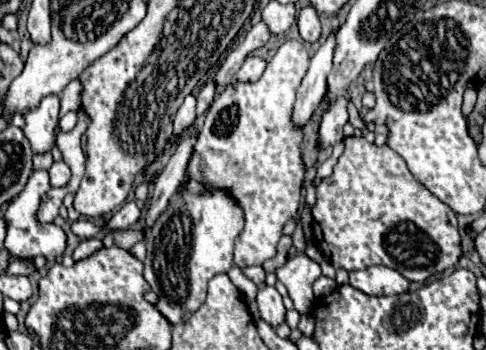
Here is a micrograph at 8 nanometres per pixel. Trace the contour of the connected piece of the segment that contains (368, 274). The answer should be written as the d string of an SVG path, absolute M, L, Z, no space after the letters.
M382 265L352 271L350 285L366 295L398 295L408 291L408 279L398 271Z

